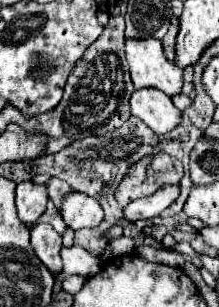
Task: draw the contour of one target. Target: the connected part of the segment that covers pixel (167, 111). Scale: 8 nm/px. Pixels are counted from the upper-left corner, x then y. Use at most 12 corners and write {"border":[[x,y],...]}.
{"border":[[137,90],[131,114],[155,134],[167,134],[181,122],[161,90]]}

